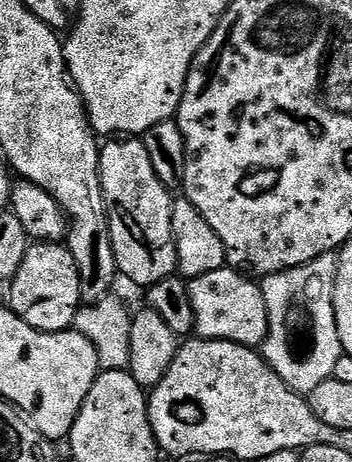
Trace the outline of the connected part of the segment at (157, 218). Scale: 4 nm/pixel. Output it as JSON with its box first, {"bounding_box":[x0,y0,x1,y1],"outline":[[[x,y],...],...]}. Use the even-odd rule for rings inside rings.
{"bounding_box":[99,135,179,287],"outline":[[[127,135],[122,139],[111,139],[108,141],[111,142],[109,142],[108,145],[106,142],[99,151],[99,174],[101,175],[101,183],[103,184],[103,194],[107,200],[107,214],[111,220],[111,238],[113,239],[115,258],[119,264],[119,272],[124,278],[127,276],[135,285],[150,287],[157,284],[161,279],[172,276],[179,267],[179,256],[177,255],[175,236],[173,235],[173,193],[172,190],[167,189],[161,183],[161,179],[157,177],[157,171],[153,169],[153,162],[149,159],[149,151],[145,147],[142,139],[136,139],[134,136]]]}

